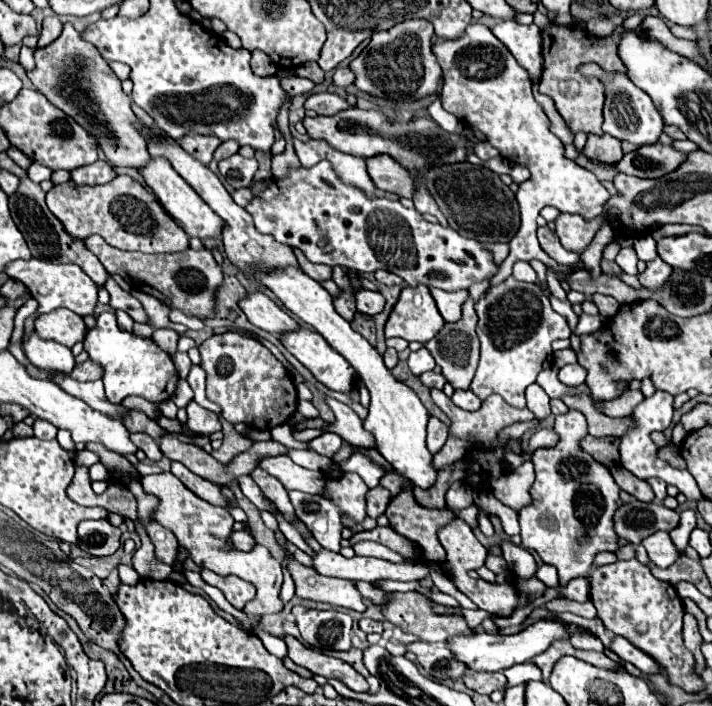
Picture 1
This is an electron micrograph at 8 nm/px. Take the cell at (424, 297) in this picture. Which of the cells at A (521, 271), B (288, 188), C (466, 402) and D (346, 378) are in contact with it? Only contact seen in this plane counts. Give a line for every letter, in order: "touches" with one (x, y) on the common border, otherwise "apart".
A: apart
B: touches (418, 285)
C: apart
D: apart

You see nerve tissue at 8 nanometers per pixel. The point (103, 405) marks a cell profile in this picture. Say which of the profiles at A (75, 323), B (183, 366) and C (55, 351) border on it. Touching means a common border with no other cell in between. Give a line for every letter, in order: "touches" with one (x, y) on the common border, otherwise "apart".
A: apart
B: apart
C: touches (62, 373)

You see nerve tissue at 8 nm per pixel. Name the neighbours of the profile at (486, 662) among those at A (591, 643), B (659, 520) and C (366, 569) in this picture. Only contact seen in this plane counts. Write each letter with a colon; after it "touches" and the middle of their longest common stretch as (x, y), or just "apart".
A: touches (579, 634)
B: apart
C: apart

